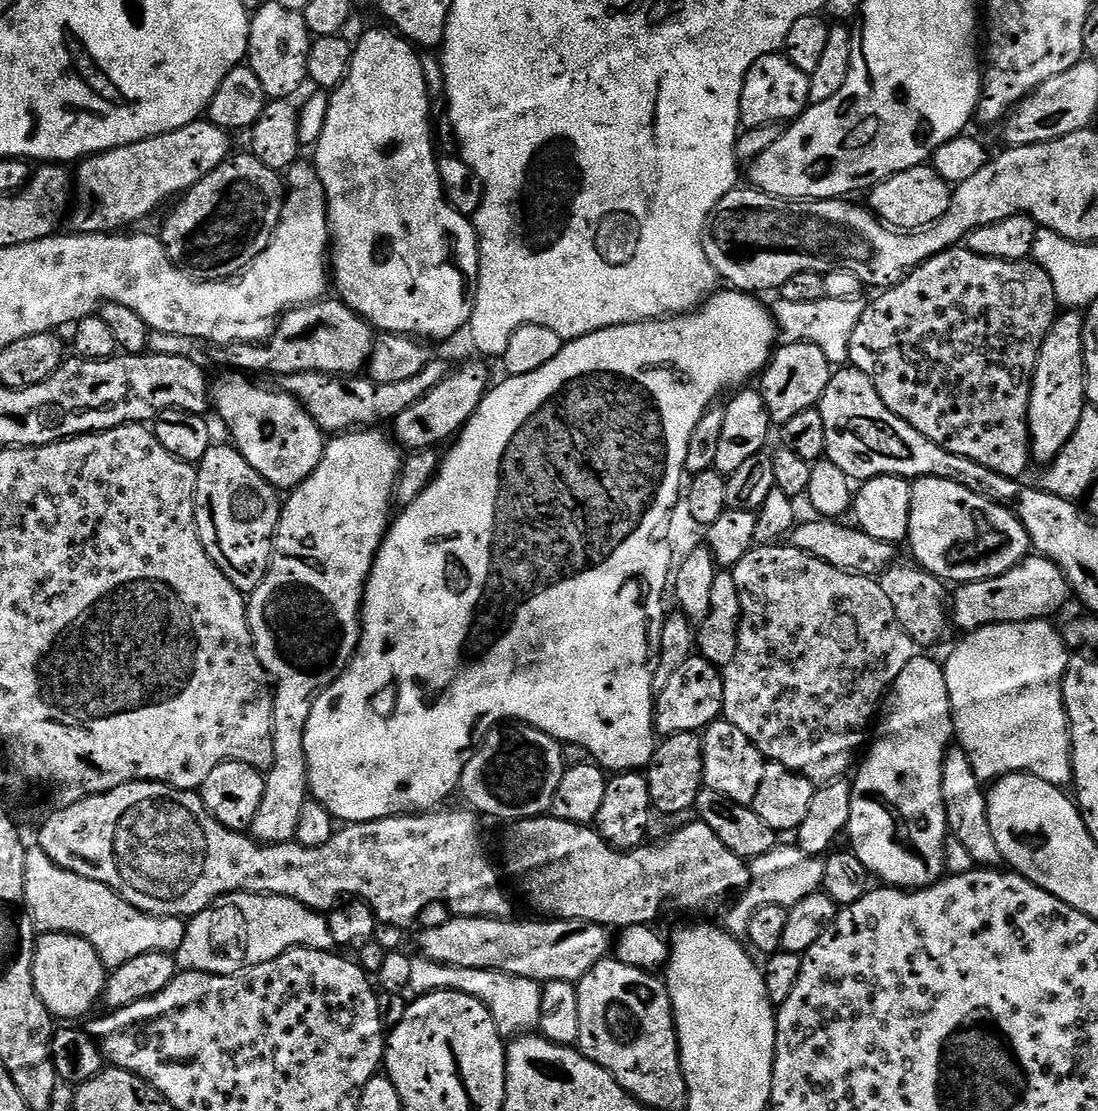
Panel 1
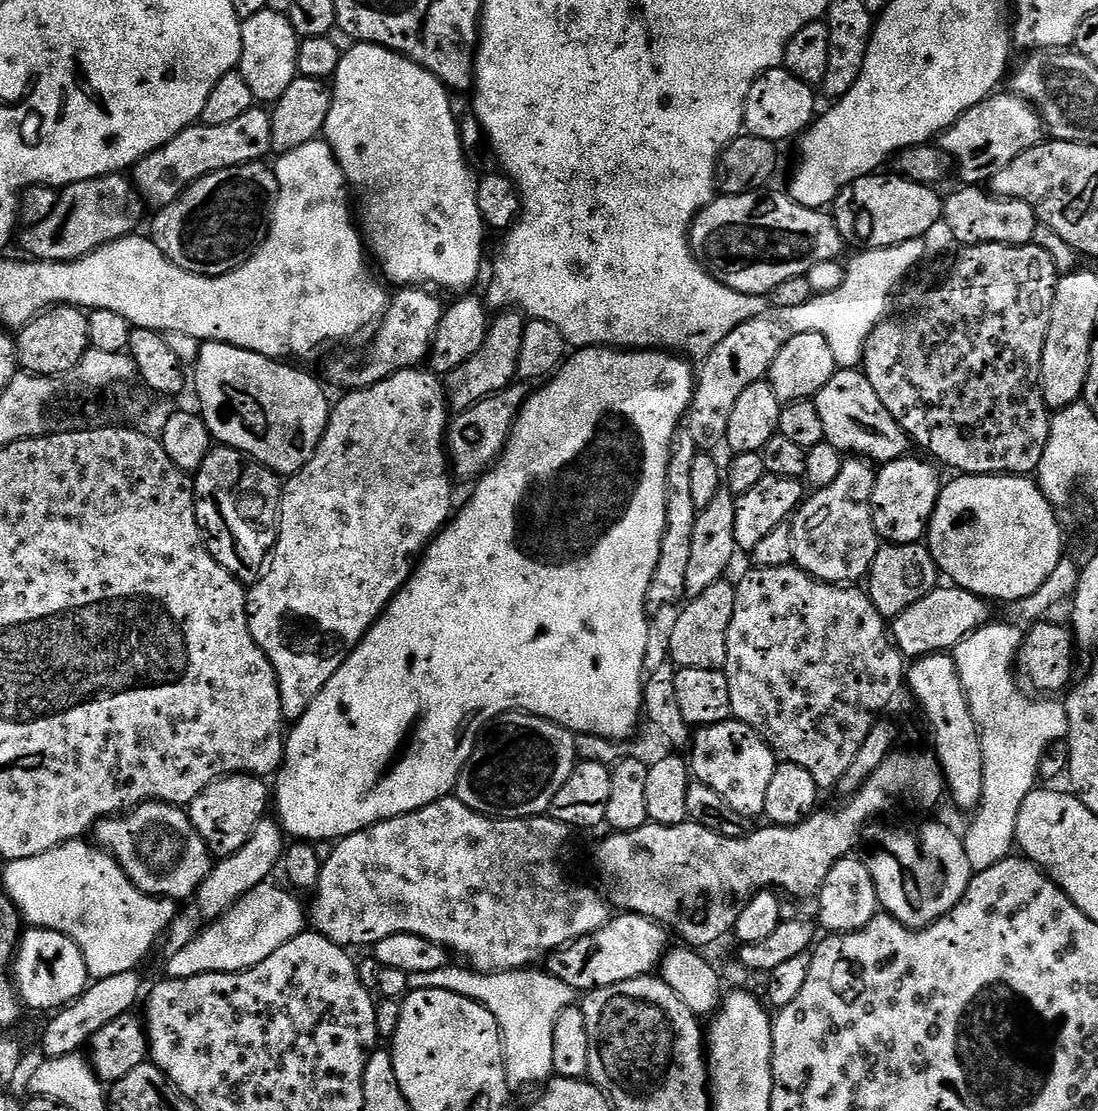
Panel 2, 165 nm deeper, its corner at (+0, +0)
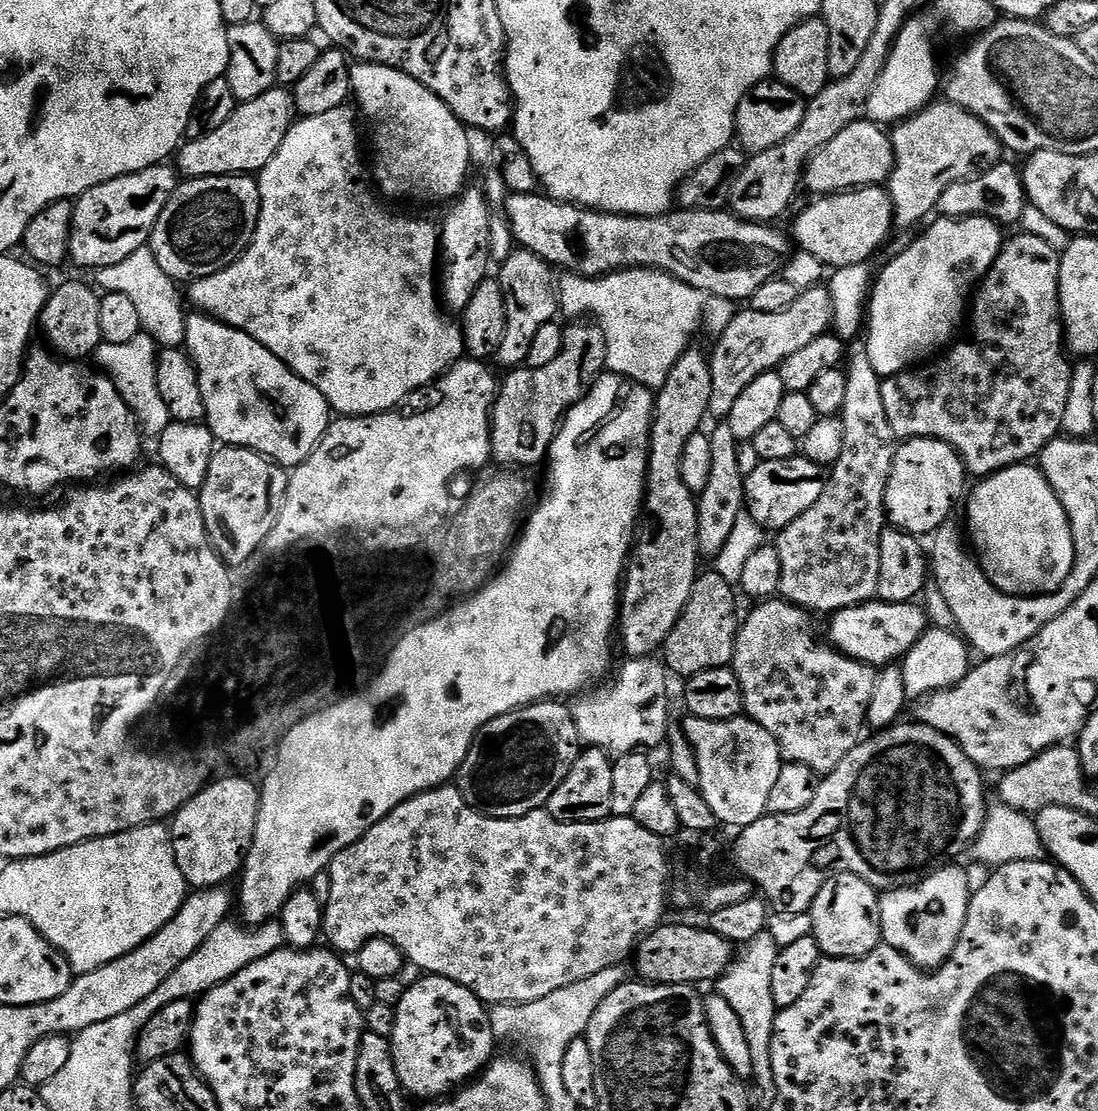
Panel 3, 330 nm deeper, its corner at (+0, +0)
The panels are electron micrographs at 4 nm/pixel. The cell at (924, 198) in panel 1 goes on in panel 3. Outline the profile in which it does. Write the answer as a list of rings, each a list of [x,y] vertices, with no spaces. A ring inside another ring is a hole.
[[[887,187],[853,188],[813,201],[809,208],[797,214],[790,236],[799,251],[814,254],[825,269],[868,264],[871,256],[893,235],[892,199]]]

